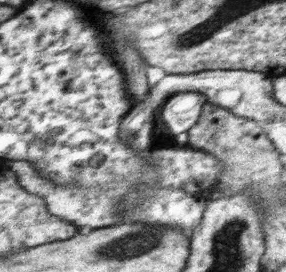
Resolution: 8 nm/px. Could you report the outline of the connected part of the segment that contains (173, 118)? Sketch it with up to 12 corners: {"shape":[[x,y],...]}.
{"shape":[[178,92],[162,106],[172,134],[189,131],[207,98]]}

